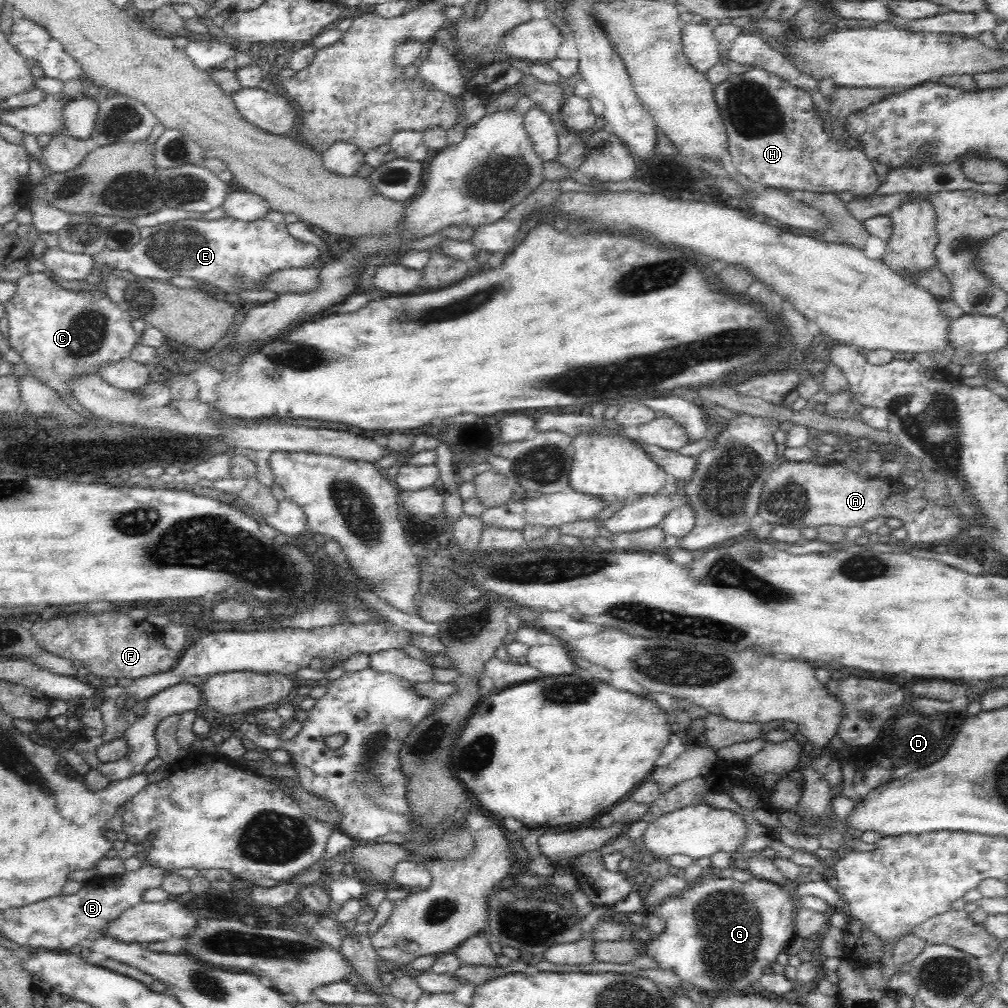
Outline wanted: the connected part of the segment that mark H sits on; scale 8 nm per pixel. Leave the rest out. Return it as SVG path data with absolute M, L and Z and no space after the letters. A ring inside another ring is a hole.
M752 69L748 70L741 74L731 74L722 84L719 84L717 87L713 87L715 92L715 101L718 105L722 120L724 121L724 126L727 130L728 135L728 150L729 154L732 156L732 162L734 166L738 169L739 174L744 174L756 182L756 186L763 187L773 187L776 189L784 189L788 191L792 190L803 190L806 192L813 193L838 193L838 192L852 192L854 195L873 195L875 190L881 185L882 180L870 161L868 161L867 156L864 155L864 152L860 151L859 148L853 147L848 149L846 147L841 147L834 139L833 135L828 135L822 129L822 121L820 117L816 115L816 107L812 102L812 97L810 93L798 88L792 83L788 83L784 79L781 79L779 76L776 76L774 73L769 73L764 69Z

